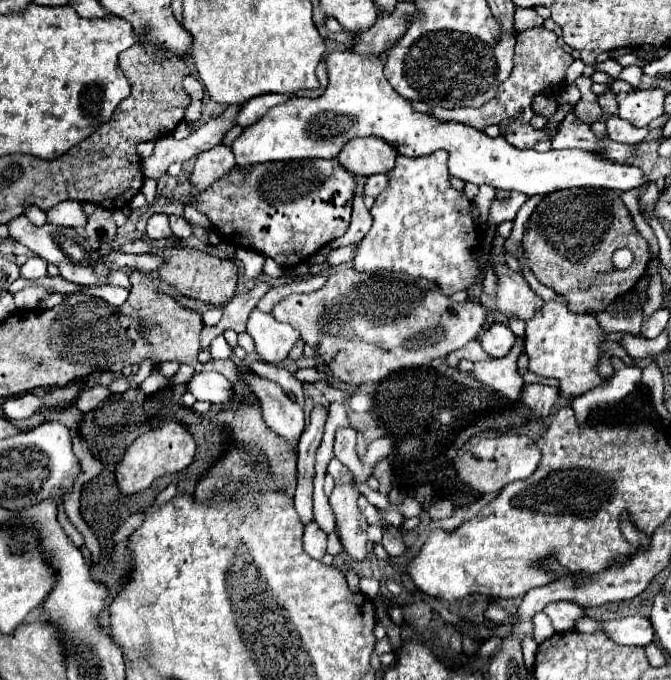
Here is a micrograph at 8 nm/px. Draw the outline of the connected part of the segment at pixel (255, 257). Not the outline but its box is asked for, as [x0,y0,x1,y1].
[236,248,264,278]

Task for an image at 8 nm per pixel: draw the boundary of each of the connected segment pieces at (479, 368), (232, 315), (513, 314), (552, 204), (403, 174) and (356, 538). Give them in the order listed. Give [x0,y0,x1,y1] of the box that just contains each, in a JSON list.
[[474,338,524,400],[200,282,272,348],[496,266,544,320],[522,188,650,312],[352,150,482,296],[330,478,366,560]]

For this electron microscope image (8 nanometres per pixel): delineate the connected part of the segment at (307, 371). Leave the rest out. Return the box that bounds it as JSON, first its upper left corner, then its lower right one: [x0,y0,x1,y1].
[293,367,327,382]

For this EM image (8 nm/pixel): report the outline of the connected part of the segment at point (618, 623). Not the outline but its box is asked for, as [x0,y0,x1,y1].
[576,616,654,646]

